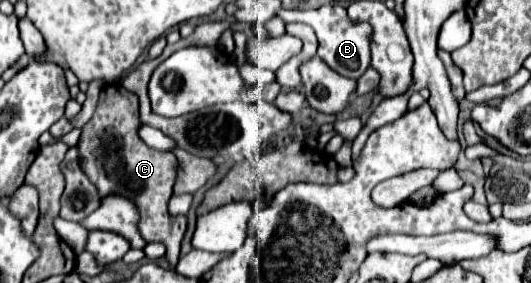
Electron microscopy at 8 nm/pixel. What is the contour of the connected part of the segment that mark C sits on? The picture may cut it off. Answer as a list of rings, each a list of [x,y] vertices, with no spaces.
[[[106,85],[100,93],[100,103],[96,109],[94,119],[84,125],[82,129],[82,137],[78,141],[78,149],[80,149],[80,165],[84,169],[84,173],[96,183],[96,187],[110,187],[112,191],[120,191],[122,195],[130,197],[140,213],[140,233],[142,237],[150,243],[150,241],[160,241],[166,245],[166,257],[172,265],[178,263],[180,257],[180,247],[182,247],[182,239],[186,233],[186,219],[172,219],[172,215],[168,213],[168,201],[172,197],[172,185],[176,181],[176,169],[178,169],[178,161],[172,153],[160,153],[152,147],[148,147],[140,137],[138,137],[138,125],[140,125],[140,103],[138,97],[132,95],[130,91],[126,91],[122,85]]]

